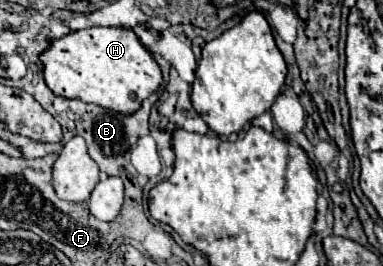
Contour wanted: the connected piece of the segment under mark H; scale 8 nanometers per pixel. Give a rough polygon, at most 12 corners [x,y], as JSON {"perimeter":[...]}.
{"perimeter":[[122,27],[72,31],[42,53],[60,97],[122,115],[162,85]]}

